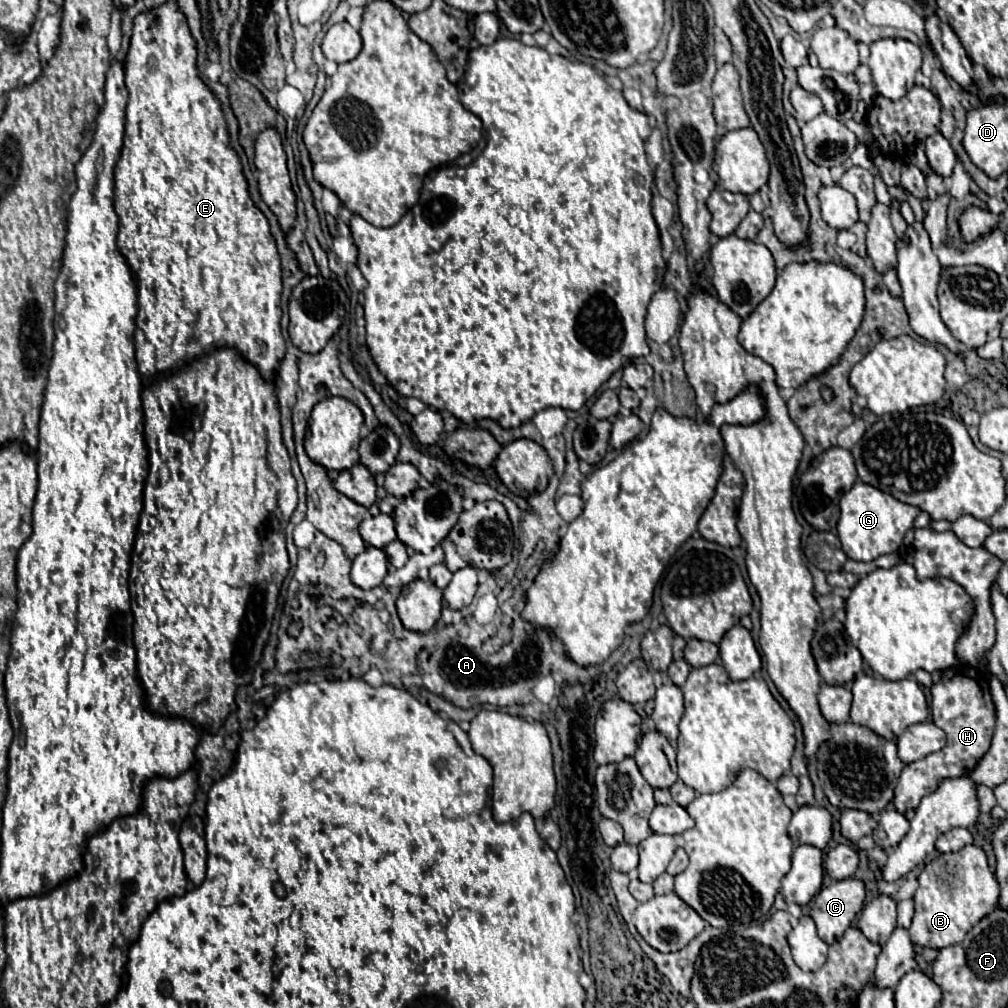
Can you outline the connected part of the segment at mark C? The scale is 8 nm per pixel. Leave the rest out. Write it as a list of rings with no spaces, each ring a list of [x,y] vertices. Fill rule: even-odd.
[[[847,878],[825,886],[813,900],[809,916],[817,926],[823,942],[833,944],[853,924],[865,902],[865,886],[861,880]]]

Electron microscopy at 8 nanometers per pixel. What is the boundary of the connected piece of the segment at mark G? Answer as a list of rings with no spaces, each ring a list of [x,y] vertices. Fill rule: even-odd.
[[[857,480],[853,488],[845,492],[841,498],[841,516],[837,522],[837,536],[841,540],[841,548],[851,560],[861,562],[871,562],[883,554],[891,554],[901,546],[903,536],[913,526],[917,514],[919,508],[903,504],[895,500],[891,494],[885,494]]]

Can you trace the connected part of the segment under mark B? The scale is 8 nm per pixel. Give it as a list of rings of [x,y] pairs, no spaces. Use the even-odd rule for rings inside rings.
[[[967,846],[959,852],[939,854],[925,864],[919,874],[919,888],[915,892],[915,914],[909,928],[911,942],[929,948],[947,948],[965,938],[965,934],[989,912],[997,908],[999,884],[987,864],[987,856],[979,846]]]

